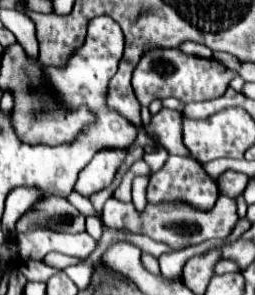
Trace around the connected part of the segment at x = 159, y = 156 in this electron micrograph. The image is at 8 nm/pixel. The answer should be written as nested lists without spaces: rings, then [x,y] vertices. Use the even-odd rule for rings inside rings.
[[[157,143],[157,151],[155,151],[155,153],[145,153],[143,159],[151,165],[151,171],[155,173],[155,171],[159,171],[159,169],[165,165],[167,157],[169,157],[167,149],[165,149],[163,145],[159,145],[159,143]]]

